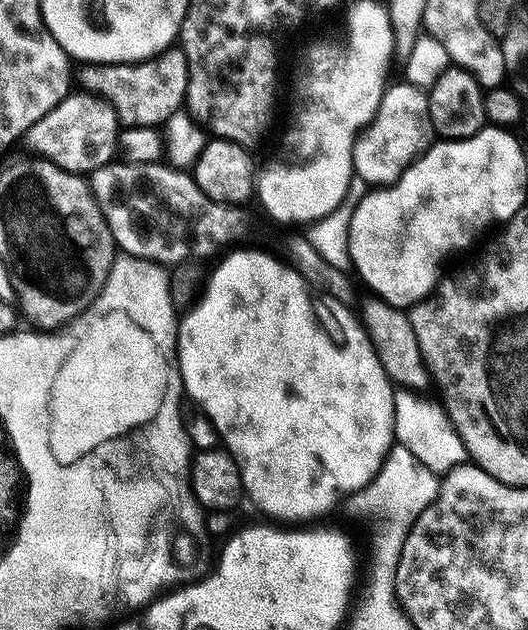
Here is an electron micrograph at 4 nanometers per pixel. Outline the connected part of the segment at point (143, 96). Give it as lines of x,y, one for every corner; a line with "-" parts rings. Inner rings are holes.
168,48
142,61
97,62
79,68
78,85
80,82
86,93
110,105
124,127
162,127
187,96
187,62
178,48

